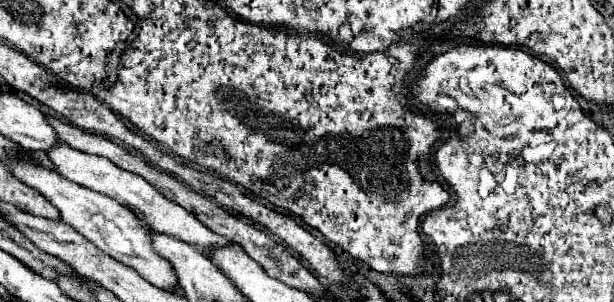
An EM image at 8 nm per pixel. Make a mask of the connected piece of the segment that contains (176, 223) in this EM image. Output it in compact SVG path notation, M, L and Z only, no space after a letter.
M55 143L51 147L51 151L47 149L47 157L49 161L55 165L57 173L69 181L75 181L75 183L81 183L83 187L87 189L93 189L93 191L99 191L111 199L115 199L119 205L127 207L129 211L133 211L143 223L147 223L153 231L159 231L159 233L167 233L167 235L173 235L173 237L179 237L181 241L185 243L191 243L191 245L197 245L197 249L205 255L207 249L205 247L219 247L219 245L225 245L229 243L227 239L221 239L219 235L215 235L213 231L209 231L207 227L203 227L199 223L199 219L195 219L195 215L191 215L189 211L183 211L183 207L179 207L177 203L169 201L167 197L163 197L153 185L149 185L143 177L135 175L135 173L129 173L125 169L119 169L115 163L111 163L109 159L103 159L103 157L97 157L97 155L89 155L89 153L83 153L83 151L77 151L73 149L71 145L67 143Z

